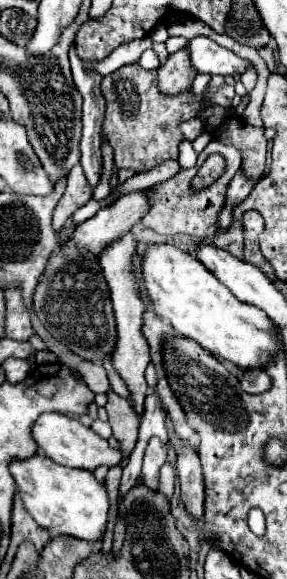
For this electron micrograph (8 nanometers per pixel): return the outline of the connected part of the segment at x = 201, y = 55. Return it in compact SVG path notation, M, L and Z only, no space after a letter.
M199 35L187 41L185 49L189 51L191 65L197 73L207 75L233 75L243 73L249 65L247 59L241 59L233 51L217 45L213 39Z

